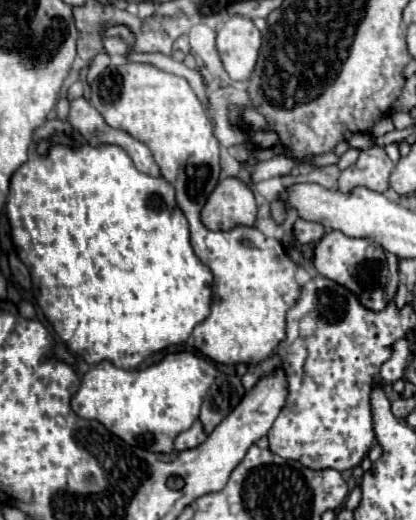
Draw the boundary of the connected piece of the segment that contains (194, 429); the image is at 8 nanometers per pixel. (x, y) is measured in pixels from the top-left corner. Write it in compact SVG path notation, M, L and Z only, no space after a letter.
M197 420L189 430L181 432L177 438L175 438L175 450L181 452L181 450L189 450L189 448L195 448L199 446L203 440L205 440L205 432L201 428L201 422Z

